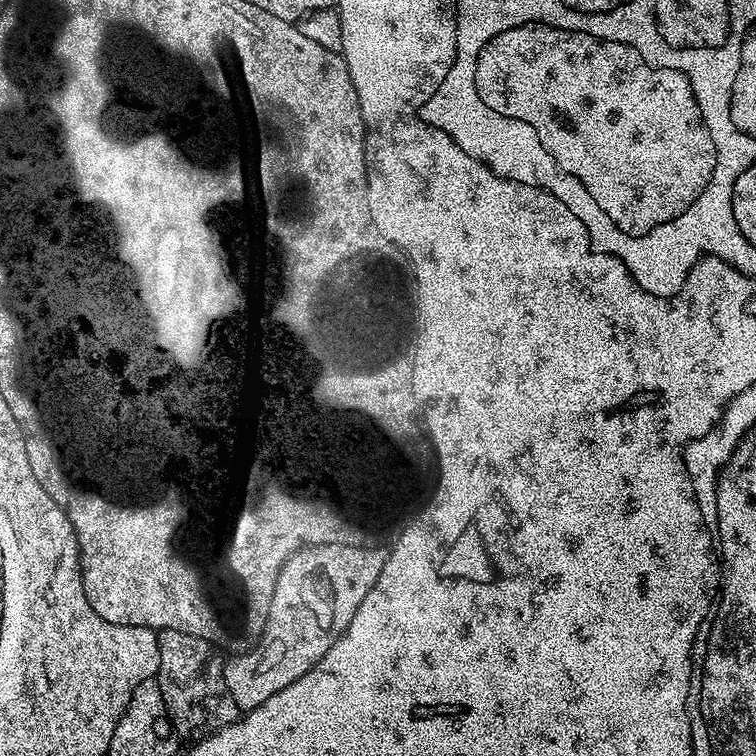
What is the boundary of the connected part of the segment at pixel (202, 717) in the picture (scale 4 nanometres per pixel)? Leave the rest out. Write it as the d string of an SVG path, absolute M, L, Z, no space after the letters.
M163 629L158 635L158 662L160 669L156 671L155 681L162 690L162 702L166 702L168 717L177 736L188 742L203 740L212 736L218 729L225 728L240 719L242 709L234 702L224 677L225 657L220 657L221 649L209 640L198 638L194 634L186 634L182 630Z

